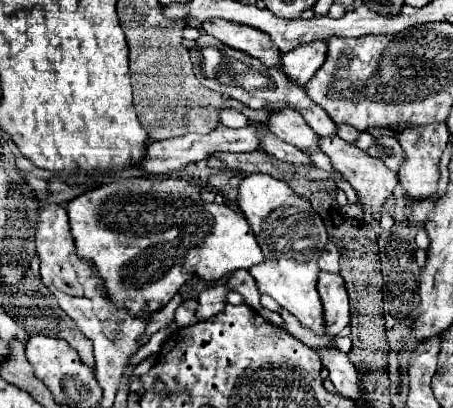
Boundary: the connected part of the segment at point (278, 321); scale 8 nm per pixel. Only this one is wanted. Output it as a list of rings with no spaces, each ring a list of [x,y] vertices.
[[[261,307],[257,313],[259,313],[267,323],[271,323],[271,325],[275,325],[275,327],[279,327],[279,329],[285,329],[285,321],[283,321],[283,317],[281,317],[277,311],[271,311],[271,309]]]

